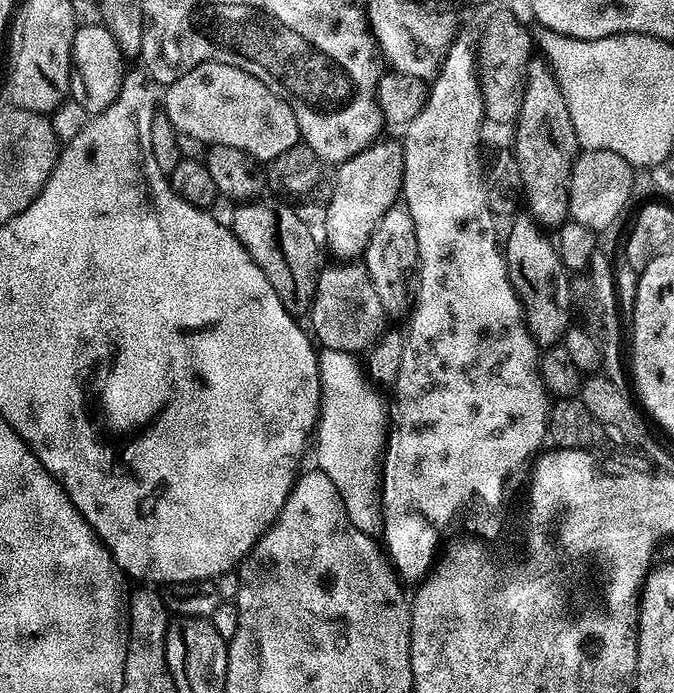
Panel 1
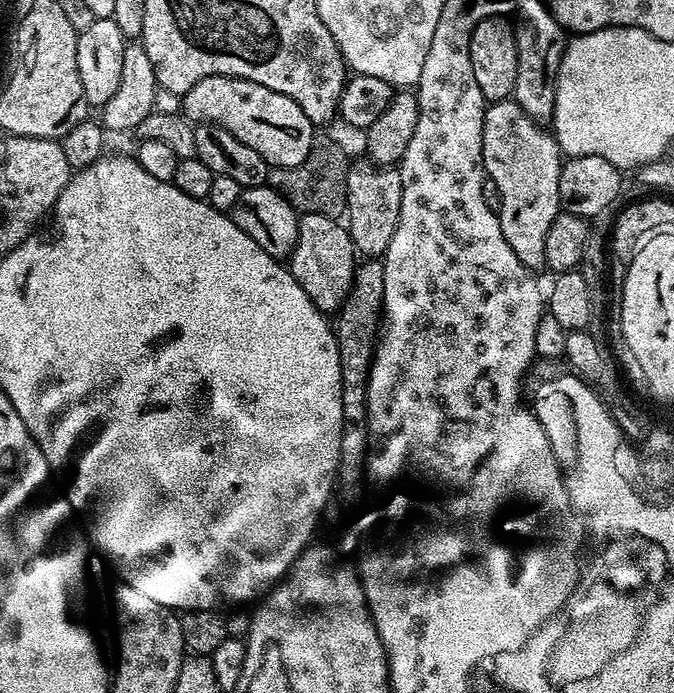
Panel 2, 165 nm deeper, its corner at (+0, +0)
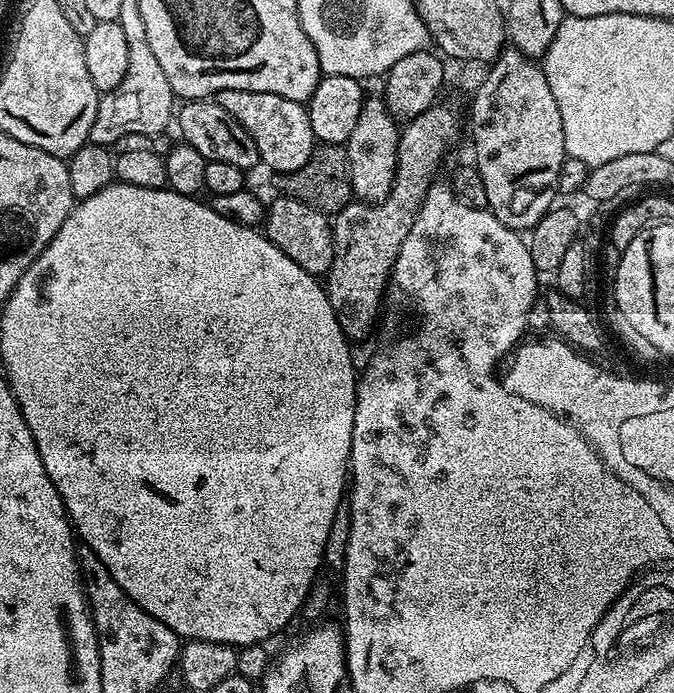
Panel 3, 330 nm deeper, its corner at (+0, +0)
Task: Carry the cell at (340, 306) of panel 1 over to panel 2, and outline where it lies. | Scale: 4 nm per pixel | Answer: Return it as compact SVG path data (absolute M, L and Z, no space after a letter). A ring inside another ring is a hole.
M305 212L299 221L298 238L290 257L292 279L295 284L302 286L302 290L306 290L306 298L314 302L318 311L336 314L351 290L358 263L358 253L352 244L351 234L335 216Z

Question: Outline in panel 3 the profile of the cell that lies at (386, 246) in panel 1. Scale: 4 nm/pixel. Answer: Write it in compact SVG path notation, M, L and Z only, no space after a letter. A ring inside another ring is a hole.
M381 95L365 97L357 125L345 144L350 161L353 195L363 203L376 203L389 196L397 170L397 142L399 125L388 112Z

